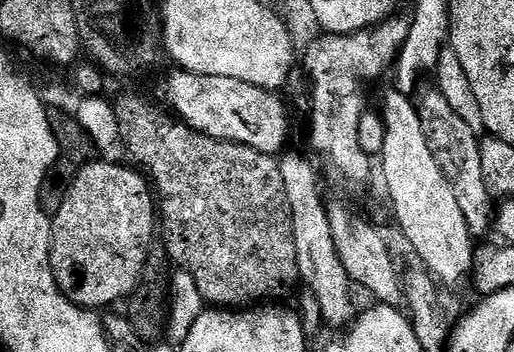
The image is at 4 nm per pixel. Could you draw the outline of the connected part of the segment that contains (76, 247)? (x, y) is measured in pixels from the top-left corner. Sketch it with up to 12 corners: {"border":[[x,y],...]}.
{"border":[[136,168],[76,170],[49,262],[62,295],[101,311],[128,298],[155,241]]}

